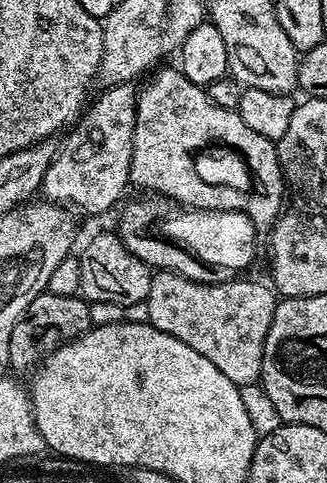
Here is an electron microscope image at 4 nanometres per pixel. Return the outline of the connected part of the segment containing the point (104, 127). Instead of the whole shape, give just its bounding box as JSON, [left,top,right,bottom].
[42,88,137,213]

